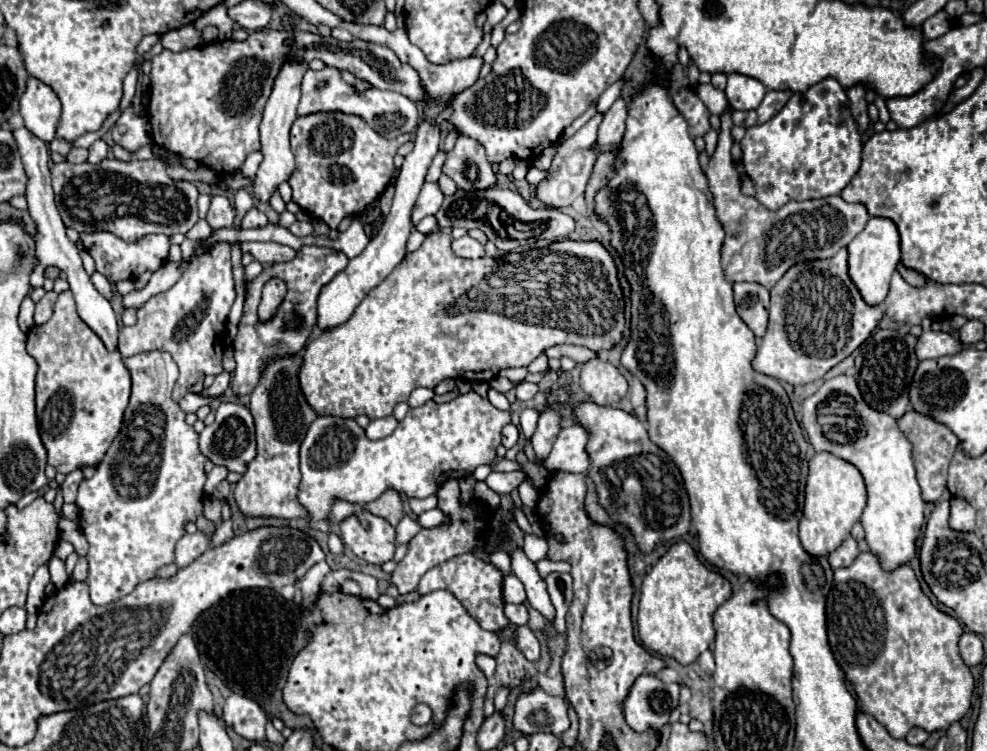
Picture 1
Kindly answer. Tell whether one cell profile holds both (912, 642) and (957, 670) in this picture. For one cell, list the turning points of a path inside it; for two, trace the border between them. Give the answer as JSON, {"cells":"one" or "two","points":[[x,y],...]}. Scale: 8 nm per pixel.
{"cells":"one","points":[[922,659]]}

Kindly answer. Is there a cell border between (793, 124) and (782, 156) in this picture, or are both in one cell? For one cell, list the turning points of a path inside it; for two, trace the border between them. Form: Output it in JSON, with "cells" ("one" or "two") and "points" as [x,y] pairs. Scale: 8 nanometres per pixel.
{"cells":"one","points":[[789,129]]}

